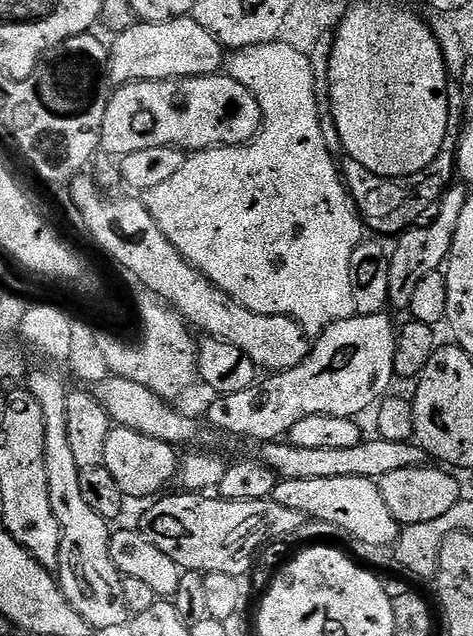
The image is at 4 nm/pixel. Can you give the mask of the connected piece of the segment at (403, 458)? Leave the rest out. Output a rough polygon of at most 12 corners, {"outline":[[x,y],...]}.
{"outline":[[375,436],[356,447],[266,443],[279,478],[381,481],[427,464],[421,445]]}

